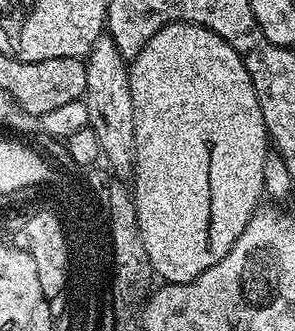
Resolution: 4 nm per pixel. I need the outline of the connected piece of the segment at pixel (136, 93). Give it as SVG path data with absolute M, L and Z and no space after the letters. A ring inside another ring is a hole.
M168 23L158 29L138 57L131 60L127 78L136 130L134 198L141 243L149 254L153 272L159 278L161 275L165 284L194 282L210 265L217 265L230 253L264 195L262 165L266 165L270 140L262 109L242 57L218 33L196 23ZM212 209L220 211L214 245L210 245Z

